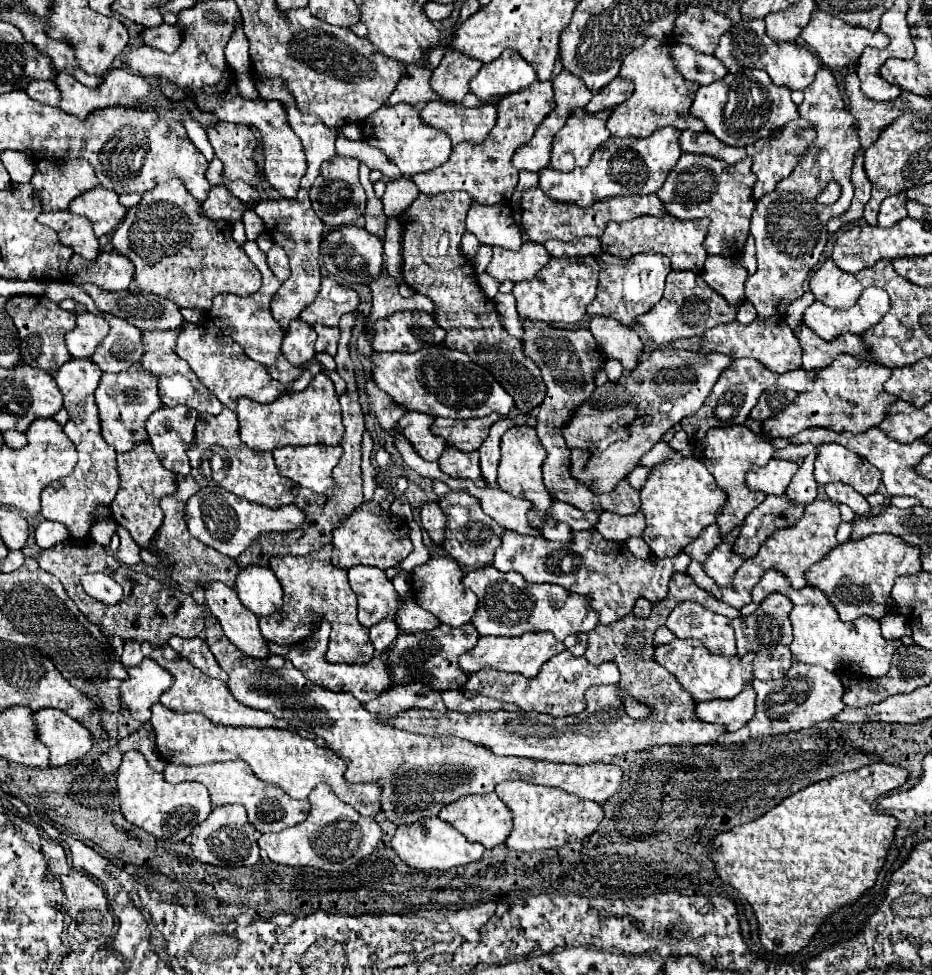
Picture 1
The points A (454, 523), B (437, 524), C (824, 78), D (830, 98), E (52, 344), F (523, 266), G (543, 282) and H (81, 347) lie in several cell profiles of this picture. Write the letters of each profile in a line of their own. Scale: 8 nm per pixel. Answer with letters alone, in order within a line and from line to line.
A
B
C D
E
F
G
H

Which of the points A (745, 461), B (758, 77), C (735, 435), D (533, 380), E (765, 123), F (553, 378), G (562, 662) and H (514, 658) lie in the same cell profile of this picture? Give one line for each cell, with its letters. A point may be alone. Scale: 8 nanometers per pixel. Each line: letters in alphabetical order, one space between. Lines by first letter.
A C
B E
D
F
G
H

